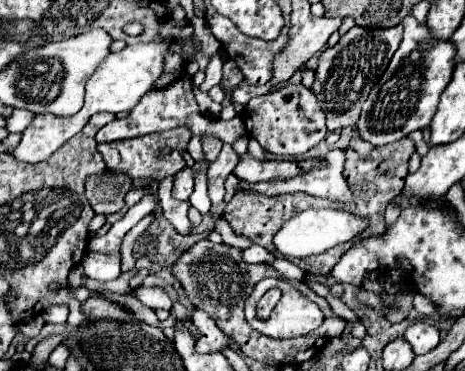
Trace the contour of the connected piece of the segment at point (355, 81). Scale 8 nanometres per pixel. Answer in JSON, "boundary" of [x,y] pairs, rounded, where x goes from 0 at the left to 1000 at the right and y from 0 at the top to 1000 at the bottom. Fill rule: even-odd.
{"boundary":[[[766,67],[744,94],[735,94],[718,127],[705,127],[688,148],[671,245],[684,261],[688,294],[701,305],[705,353],[766,337],[778,272],[787,272],[787,251],[796,251],[800,229],[830,191],[830,175],[839,170],[860,111],[865,111],[865,67],[839,78],[778,78]]]}

